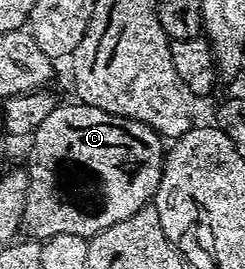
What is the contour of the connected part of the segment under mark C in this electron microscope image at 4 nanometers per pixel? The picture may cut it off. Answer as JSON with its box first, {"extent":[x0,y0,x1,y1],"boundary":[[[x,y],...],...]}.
{"extent":[22,101,164,241],"boundary":[[[81,101],[73,102],[63,102],[52,109],[32,136],[34,152],[28,163],[30,188],[22,227],[34,241],[49,240],[56,234],[99,235],[108,229],[108,225],[116,225],[116,221],[124,221],[124,217],[132,217],[132,213],[147,206],[160,185],[164,162],[163,136],[135,119],[125,119]]]}

